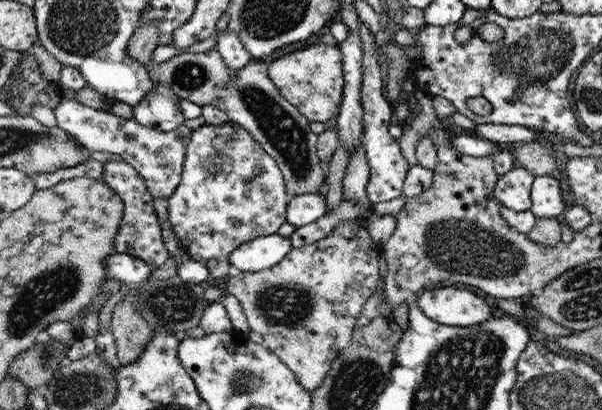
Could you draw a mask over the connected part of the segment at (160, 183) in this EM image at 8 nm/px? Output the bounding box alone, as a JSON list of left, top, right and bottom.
[53,99,193,199]

